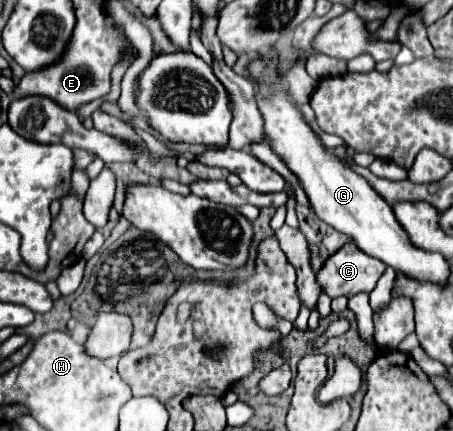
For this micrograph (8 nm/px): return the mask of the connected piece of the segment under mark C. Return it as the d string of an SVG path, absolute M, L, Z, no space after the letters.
M353 242L331 254L315 272L315 278L329 298L351 298L359 292L371 292L385 264L361 252Z

